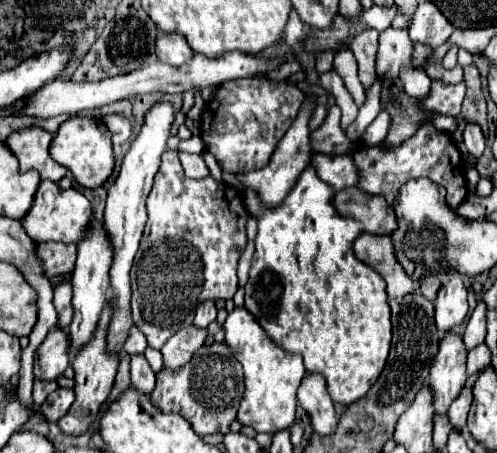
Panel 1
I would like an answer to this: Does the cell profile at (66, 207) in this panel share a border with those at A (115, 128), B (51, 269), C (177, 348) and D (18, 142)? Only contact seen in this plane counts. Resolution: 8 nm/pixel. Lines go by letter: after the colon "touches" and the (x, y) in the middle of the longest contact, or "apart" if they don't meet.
A: apart
B: touches (57, 242)
C: apart
D: touches (49, 180)

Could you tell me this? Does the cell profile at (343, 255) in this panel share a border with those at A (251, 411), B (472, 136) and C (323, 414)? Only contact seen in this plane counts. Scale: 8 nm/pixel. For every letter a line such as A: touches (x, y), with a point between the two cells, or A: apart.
A: touches (273, 339)
B: apart
C: touches (325, 384)

